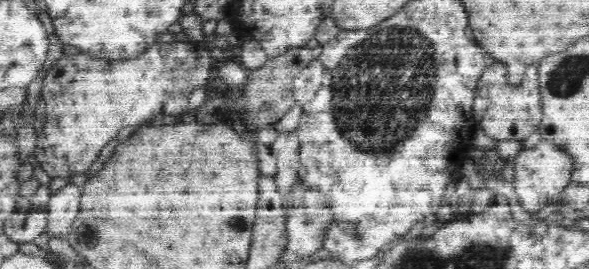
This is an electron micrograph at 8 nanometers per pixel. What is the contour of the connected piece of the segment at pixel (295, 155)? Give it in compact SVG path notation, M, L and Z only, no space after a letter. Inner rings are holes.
M295 131L278 133L279 137L270 149L277 159L278 172L275 181L279 185L279 191L285 195L287 187L298 177L300 141Z

